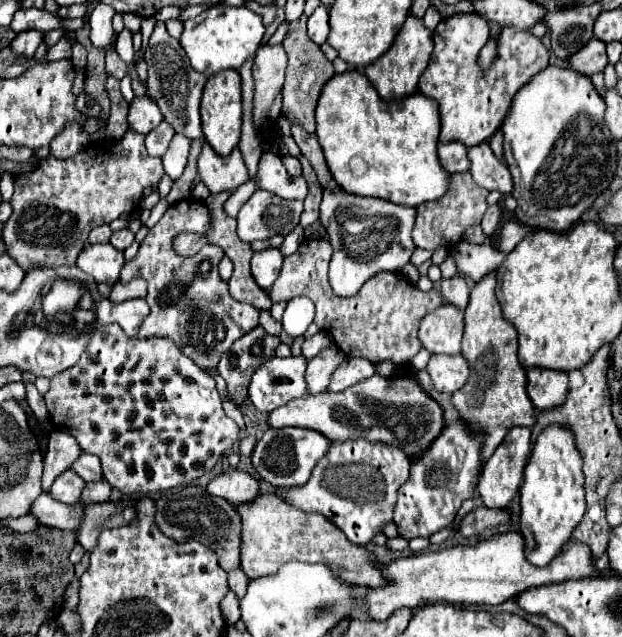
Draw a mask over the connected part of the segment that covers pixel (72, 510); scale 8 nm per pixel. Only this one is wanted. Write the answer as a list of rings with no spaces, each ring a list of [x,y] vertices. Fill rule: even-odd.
[[[43,493],[35,501],[35,507],[31,509],[31,513],[37,515],[41,525],[47,523],[61,531],[69,531],[69,533],[77,535],[85,521],[85,503],[77,501],[73,505],[65,505],[65,503],[55,501],[49,493]]]

